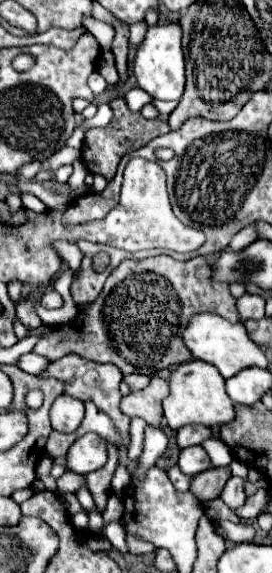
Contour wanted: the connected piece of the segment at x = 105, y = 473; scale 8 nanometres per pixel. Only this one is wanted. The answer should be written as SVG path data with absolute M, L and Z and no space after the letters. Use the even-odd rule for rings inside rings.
M107 441L107 449L109 449L107 451L109 453L107 463L101 469L97 469L97 471L93 471L93 473L87 475L89 491L91 491L91 495L93 495L100 513L103 513L106 508L107 499L109 499L109 493L111 493L111 477L115 473L117 463L119 463L119 449L117 449L117 445Z

